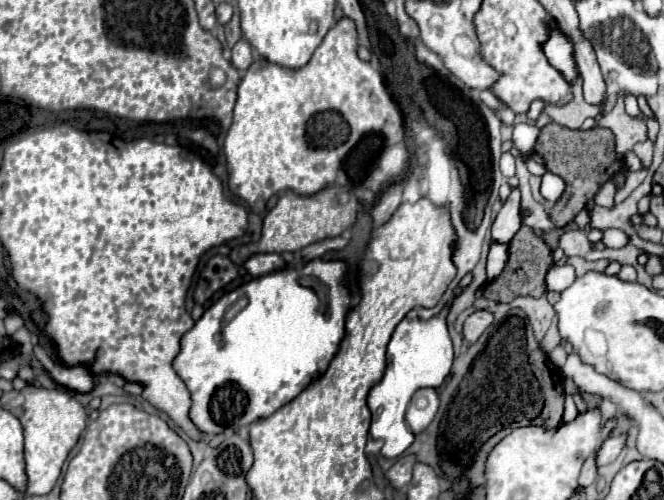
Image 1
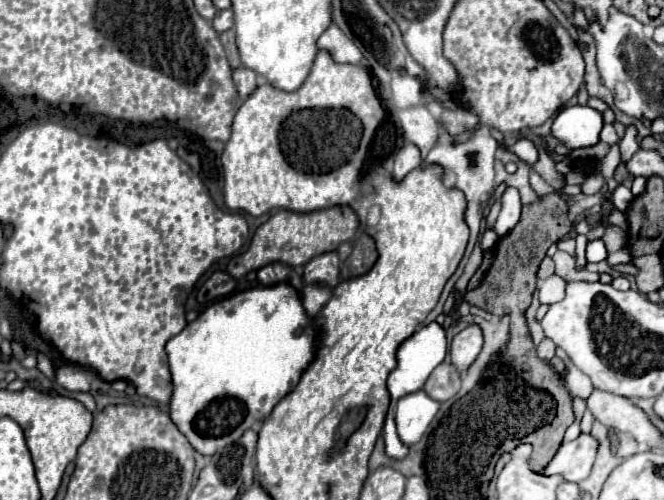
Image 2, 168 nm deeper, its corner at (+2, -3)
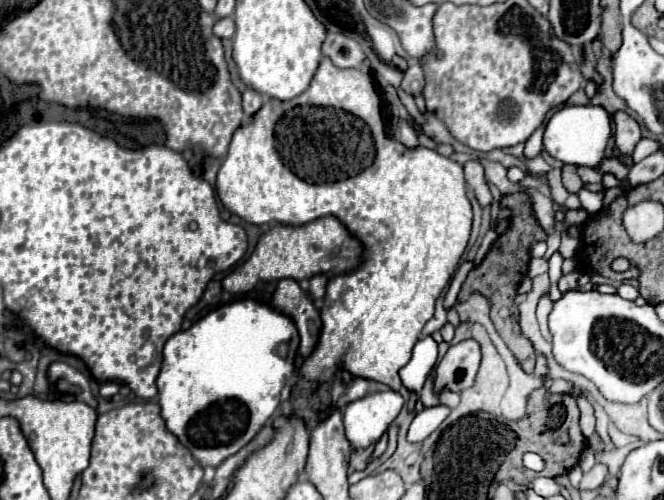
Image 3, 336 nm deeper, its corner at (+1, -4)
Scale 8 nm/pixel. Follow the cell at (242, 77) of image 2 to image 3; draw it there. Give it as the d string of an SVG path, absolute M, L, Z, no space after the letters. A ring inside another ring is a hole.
M246 88L246 92L242 94L242 106L244 106L244 114L246 118L252 118L260 108L262 108L262 96L258 92L252 92L250 88Z

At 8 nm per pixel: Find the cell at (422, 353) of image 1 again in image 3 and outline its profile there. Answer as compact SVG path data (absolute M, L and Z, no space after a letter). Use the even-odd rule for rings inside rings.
M426 336L416 342L412 350L410 362L400 370L402 384L412 392L420 392L424 386L424 380L432 366L438 362L438 344L432 340L432 336Z

